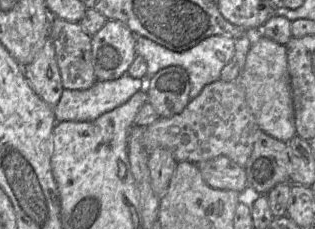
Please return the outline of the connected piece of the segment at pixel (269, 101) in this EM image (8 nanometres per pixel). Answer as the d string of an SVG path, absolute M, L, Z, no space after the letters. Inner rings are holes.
M259 32L252 34L252 44L238 81L245 91L246 102L264 133L286 143L297 135L285 45L278 44Z

